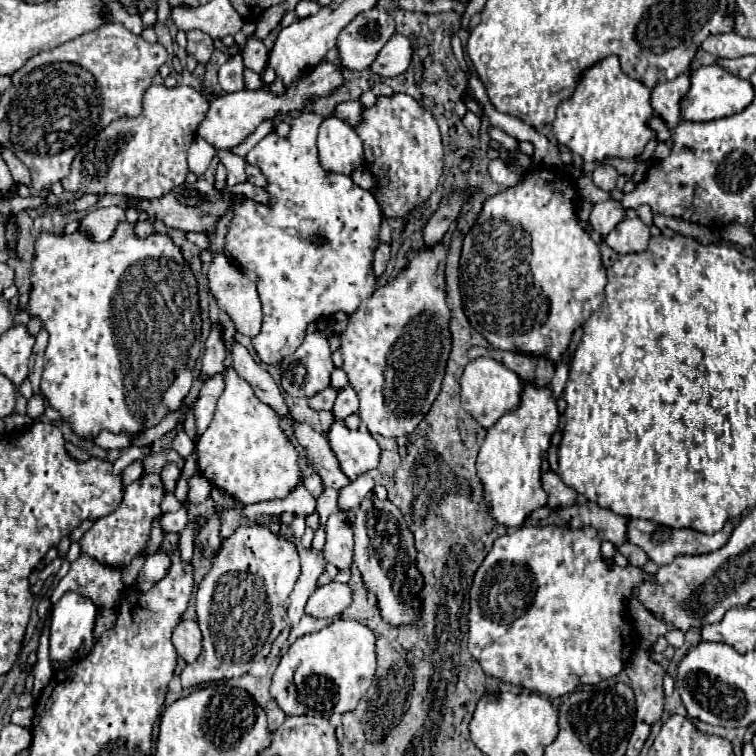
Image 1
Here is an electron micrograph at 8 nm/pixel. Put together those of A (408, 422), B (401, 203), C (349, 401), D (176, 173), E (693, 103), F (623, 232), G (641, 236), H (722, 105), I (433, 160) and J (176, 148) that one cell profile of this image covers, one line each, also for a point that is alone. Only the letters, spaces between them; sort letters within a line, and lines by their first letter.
A
B I
C
D J
E H
F G

